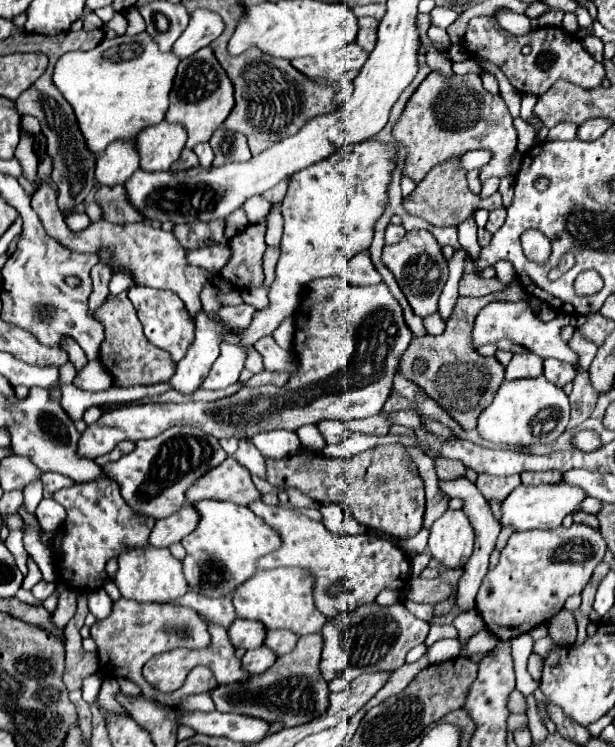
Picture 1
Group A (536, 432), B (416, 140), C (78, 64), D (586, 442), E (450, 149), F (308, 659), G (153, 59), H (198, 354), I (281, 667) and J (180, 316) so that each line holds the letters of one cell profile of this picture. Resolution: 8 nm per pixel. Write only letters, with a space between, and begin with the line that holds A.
A
B E
C G
D
F I
H
J

